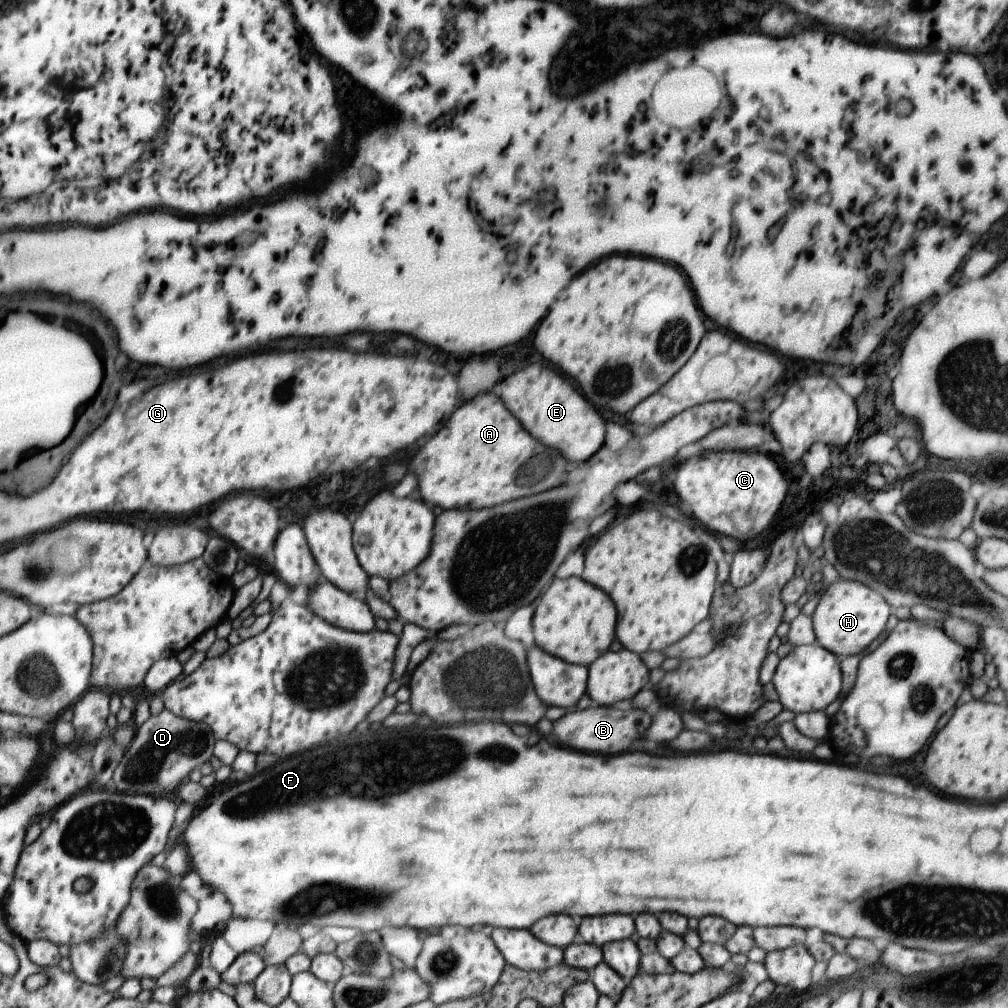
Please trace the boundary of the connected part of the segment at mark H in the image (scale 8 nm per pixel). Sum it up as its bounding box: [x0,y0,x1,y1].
[810,578,889,658]

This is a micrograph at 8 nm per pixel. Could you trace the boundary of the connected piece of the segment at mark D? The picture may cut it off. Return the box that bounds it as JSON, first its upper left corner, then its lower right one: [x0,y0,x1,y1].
[113,708,216,795]

